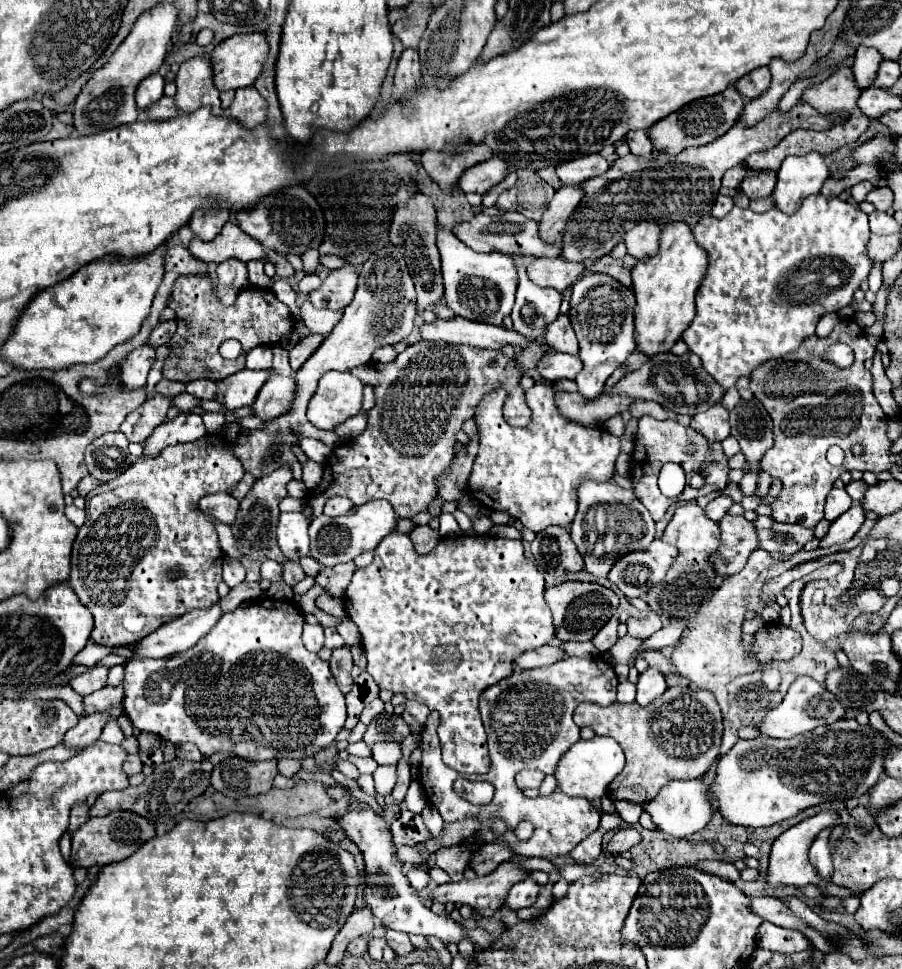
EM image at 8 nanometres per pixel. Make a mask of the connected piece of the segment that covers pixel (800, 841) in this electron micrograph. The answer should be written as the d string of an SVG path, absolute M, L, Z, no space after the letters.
M828 810L828 812L820 812L820 814L814 814L806 820L802 820L800 824L788 828L786 832L782 832L774 844L772 844L772 854L770 854L770 866L768 866L768 882L772 886L784 886L784 884L790 884L790 886L806 886L806 884L818 884L822 888L828 890L828 894L832 894L832 890L836 890L836 884L830 884L830 882L822 882L818 876L816 876L816 870L812 868L812 864L808 862L808 850L812 846L812 842L816 840L816 836L822 832L822 830L828 830L832 828L836 822L840 820L840 814L836 810Z

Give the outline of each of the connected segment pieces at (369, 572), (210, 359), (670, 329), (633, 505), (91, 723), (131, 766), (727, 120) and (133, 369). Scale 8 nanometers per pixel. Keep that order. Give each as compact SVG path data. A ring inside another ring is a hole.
M392 532L388 534L374 550L374 560L366 568L358 568L352 576L352 582L348 586L348 592L344 596L346 604L346 614L348 618L358 626L358 632L362 636L362 648L368 658L368 674L376 680L380 688L392 690L394 694L404 694L406 698L418 700L420 704L426 704L430 710L436 710L440 714L440 726L438 726L438 736L442 744L442 756L444 762L458 770L460 774L484 774L488 770L488 746L486 746L486 732L480 720L478 712L478 698L484 688L490 688L498 684L500 680L508 678L516 670L516 656L520 652L536 650L544 644L550 644L550 640L556 636L554 624L552 624L552 614L550 608L544 602L544 572L524 556L522 540L508 540L508 538L498 538L498 536L446 536L438 542L438 546L430 554L416 554L412 548L412 540L406 534Z
M182 276L176 280L172 298L168 306L176 312L178 332L170 340L172 354L164 364L164 376L170 380L184 380L184 372L190 372L190 380L204 376L206 370L212 372L214 380L222 380L244 368L244 354L254 346L274 346L294 328L292 312L282 304L272 290L246 288L232 306L222 306L218 300L208 302L208 278L206 276ZM236 338L242 344L242 354L236 360L226 360L220 356L218 348L224 340Z
M668 222L660 234L660 250L656 256L638 260L638 264L632 270L632 290L636 294L636 344L638 350L646 356L654 356L660 352L668 352L674 342L682 336L682 332L688 328L690 320L694 318L694 296L702 284L704 272L708 268L708 252L696 244L692 230L684 222Z
M584 482L578 488L578 514L570 526L570 532L574 544L578 546L578 552L584 558L584 568L594 576L606 578L608 572L612 570L612 564L616 564L620 556L626 556L628 552L644 550L648 548L648 544L652 544L656 536L656 524L650 512L640 504L640 500L636 500L636 496L630 490L620 488L616 482Z
M122 706L112 708L112 710L104 712L104 714L92 714L92 716L80 718L78 726L74 726L74 728L70 728L66 732L62 744L68 746L68 748L78 748L78 750L92 746L100 738L100 732L102 732L102 726L104 726L106 718L110 718L110 716L118 718L120 714L122 714Z
M136 754L136 756L128 756L128 758L124 760L124 772L126 772L128 776L142 772L142 768L144 768L144 764L142 764L142 760L140 760L138 754Z
M728 86L720 94L694 100L694 102L682 106L678 112L666 116L664 120L660 120L658 124L654 124L648 130L648 136L654 144L654 148L660 152L666 152L666 154L678 154L682 148L688 148L688 146L702 146L702 144L708 144L708 142L720 138L722 134L726 134L734 126L734 122L742 116L744 104L746 102L740 96L740 92L734 86Z
M150 344L132 350L132 354L126 356L120 368L120 380L124 382L124 386L130 390L142 388L146 384L146 376L154 364L154 358L156 358L156 348L152 348Z

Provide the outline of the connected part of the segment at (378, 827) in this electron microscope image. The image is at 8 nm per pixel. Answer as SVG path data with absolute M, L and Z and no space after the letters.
M352 806L348 812L342 816L342 828L348 834L352 842L362 850L364 860L366 860L366 890L364 898L366 904L372 908L374 916L384 922L386 928L406 932L406 934L420 934L420 936L434 936L440 938L444 944L460 944L462 938L468 938L476 950L488 950L494 948L496 938L490 936L490 932L482 928L468 928L462 926L460 922L452 920L450 916L436 916L430 908L422 904L422 900L416 896L416 892L410 888L406 876L402 874L402 862L394 854L394 844L392 844L392 834L386 828L386 822L382 820L380 814L376 814L370 806L364 806L362 810L354 810Z

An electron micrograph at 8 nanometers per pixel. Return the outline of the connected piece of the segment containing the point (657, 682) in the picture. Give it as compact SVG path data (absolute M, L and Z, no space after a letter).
M648 668L646 672L640 674L636 688L638 688L636 702L642 708L646 708L648 704L652 704L652 700L656 700L656 698L660 698L660 694L664 694L666 682L664 682L664 676L656 668Z

